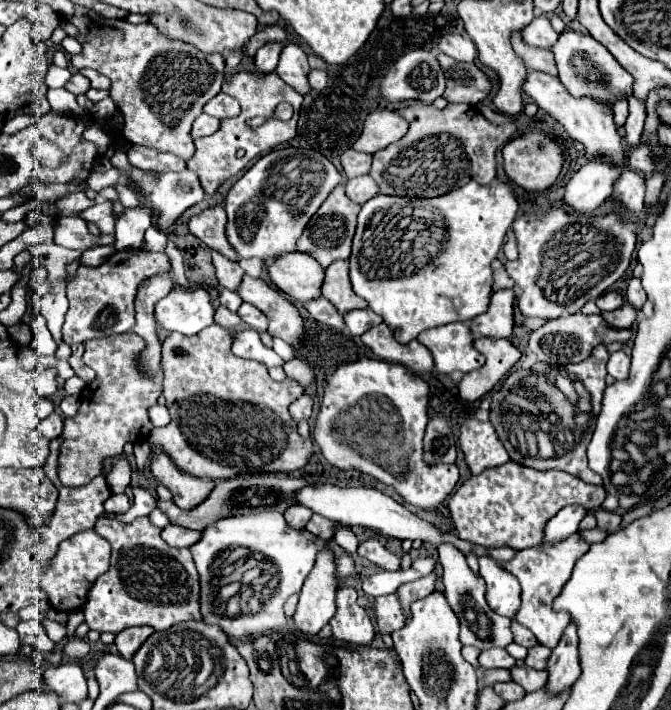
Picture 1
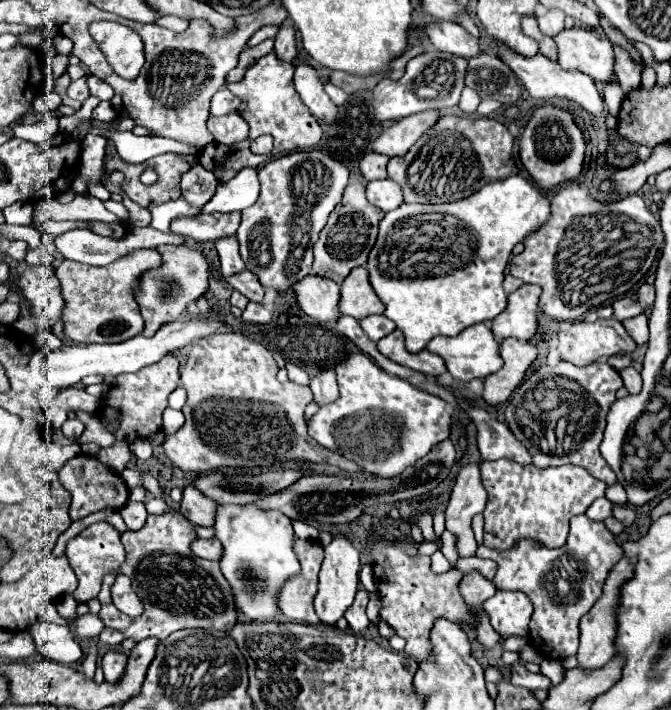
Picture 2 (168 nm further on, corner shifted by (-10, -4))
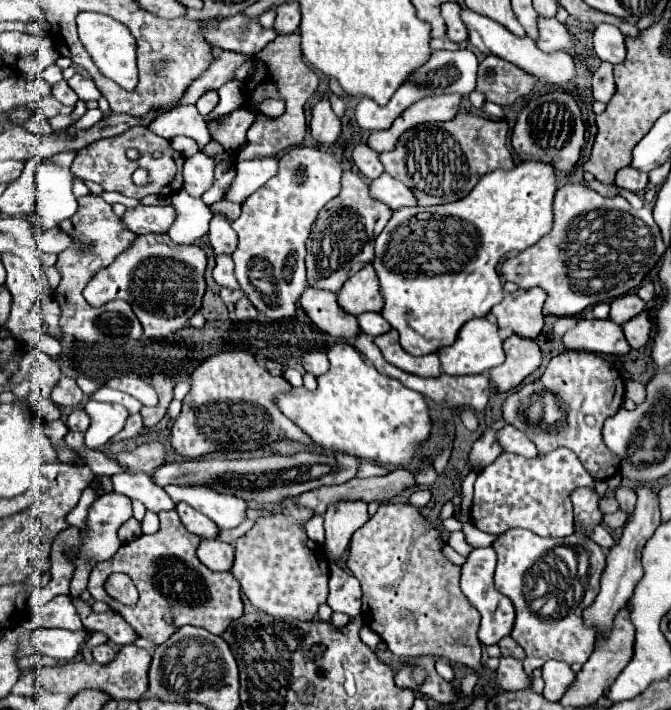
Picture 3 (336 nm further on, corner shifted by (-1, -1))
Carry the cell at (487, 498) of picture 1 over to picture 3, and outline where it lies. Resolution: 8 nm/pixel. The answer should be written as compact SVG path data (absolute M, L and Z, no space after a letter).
M557 448L543 458L531 460L503 452L495 464L485 466L483 472L477 474L471 522L487 534L527 528L545 538L563 538L573 534L571 492L583 486L595 488L595 480L583 468L575 452L567 448Z

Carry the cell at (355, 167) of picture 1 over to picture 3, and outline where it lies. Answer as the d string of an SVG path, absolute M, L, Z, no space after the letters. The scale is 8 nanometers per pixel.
M359 144L353 150L353 162L357 164L359 172L363 176L367 176L369 180L377 178L379 174L383 174L383 166L379 162L379 154L375 154L367 144Z

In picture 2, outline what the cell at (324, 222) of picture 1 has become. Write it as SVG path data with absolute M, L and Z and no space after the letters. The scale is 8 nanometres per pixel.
M354 181L346 187L342 203L332 211L328 217L326 227L320 231L320 239L314 245L314 267L312 273L332 279L338 285L348 277L348 273L354 267L366 265L368 253L372 251L376 237L378 237L378 225L384 217L384 211L368 203L366 199L366 185L360 181Z

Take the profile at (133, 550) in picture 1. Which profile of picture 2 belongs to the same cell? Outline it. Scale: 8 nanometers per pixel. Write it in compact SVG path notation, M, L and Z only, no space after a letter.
M170 509L164 515L148 515L144 531L140 533L126 531L122 535L126 561L120 565L118 573L124 573L132 579L132 589L142 599L146 611L138 619L130 619L128 615L118 611L110 597L110 587L116 575L104 575L102 591L98 595L102 603L98 615L104 625L122 631L134 641L142 641L148 637L156 637L162 641L170 633L186 627L230 631L238 621L232 587L224 579L216 561L204 561L192 553L190 543L194 539L198 539L194 525L186 517L182 517L178 509Z

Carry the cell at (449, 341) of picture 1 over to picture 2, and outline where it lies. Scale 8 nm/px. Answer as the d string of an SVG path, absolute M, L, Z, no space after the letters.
M486 323L472 325L452 339L436 337L436 339L432 339L432 343L428 343L428 351L440 355L446 361L446 369L450 371L450 375L460 381L484 379L484 377L496 373L504 365L504 361L500 357L500 343L496 341L494 333L490 331L490 327Z

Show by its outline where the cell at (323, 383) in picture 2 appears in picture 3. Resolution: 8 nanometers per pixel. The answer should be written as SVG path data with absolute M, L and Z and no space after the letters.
M309 352L303 356L303 368L305 368L305 372L319 378L323 372L329 370L329 360L321 352Z

